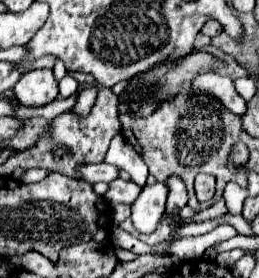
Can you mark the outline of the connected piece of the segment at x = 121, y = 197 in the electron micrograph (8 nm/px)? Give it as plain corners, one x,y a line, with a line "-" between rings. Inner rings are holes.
118,177
110,183
108,191
104,193
104,199
108,201
110,207
114,207
116,203
128,203
130,205
138,197
140,191
142,191
142,187
136,185
134,181
124,181

